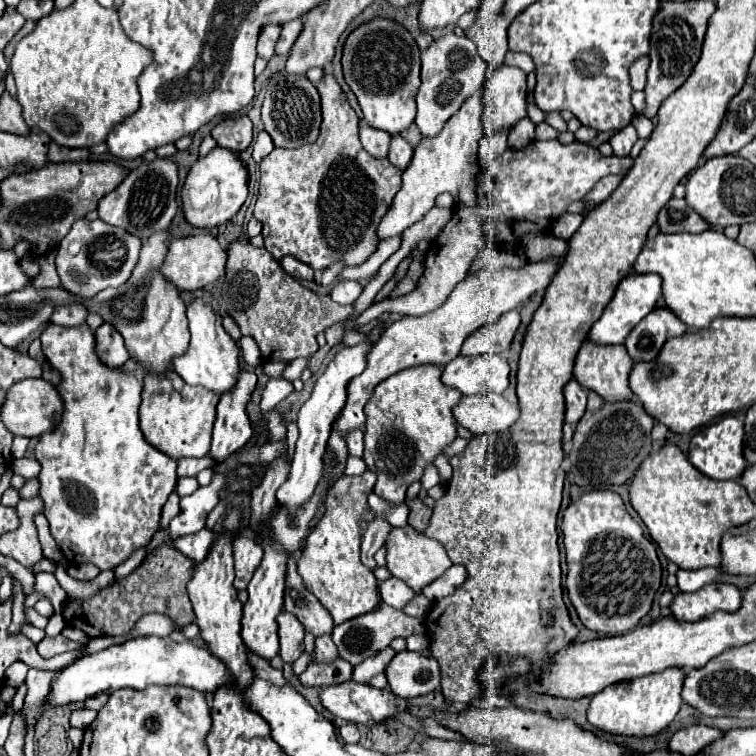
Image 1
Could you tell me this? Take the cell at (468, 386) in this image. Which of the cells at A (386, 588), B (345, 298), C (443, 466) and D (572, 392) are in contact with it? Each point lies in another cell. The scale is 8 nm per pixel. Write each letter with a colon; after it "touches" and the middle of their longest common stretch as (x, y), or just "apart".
A: apart
B: apart
C: apart
D: apart

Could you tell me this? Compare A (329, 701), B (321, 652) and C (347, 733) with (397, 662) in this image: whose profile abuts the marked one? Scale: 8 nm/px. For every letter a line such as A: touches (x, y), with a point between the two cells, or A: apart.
A: touches (393, 693)
B: apart
C: apart

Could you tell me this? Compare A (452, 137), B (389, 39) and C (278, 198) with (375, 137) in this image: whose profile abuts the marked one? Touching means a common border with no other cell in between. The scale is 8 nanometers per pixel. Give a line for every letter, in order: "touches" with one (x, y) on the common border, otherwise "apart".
A: apart
B: touches (376, 128)
C: touches (368, 152)

